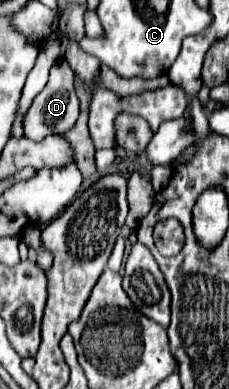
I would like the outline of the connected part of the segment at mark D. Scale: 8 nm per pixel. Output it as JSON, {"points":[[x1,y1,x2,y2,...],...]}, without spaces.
{"points":[[66,60,56,62,52,66,52,70,50,70,50,80,48,80,46,88,34,98,34,102,32,102,32,106,30,106,28,114,26,114,26,120,24,120,26,138,30,138,34,142,40,142,50,134,64,134,76,124,80,108,78,108,78,96,74,92,72,82,74,82,72,80,72,70,70,70,68,62]]}

